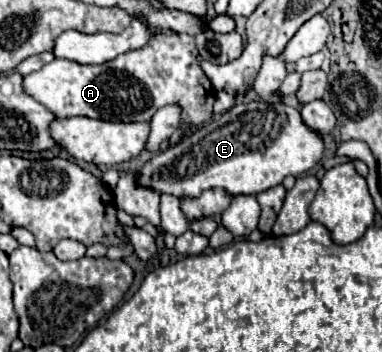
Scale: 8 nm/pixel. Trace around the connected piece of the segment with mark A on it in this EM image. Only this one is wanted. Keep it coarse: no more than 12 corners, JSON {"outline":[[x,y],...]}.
{"outline":[[152,31],[102,65],[54,59],[24,91],[58,117],[210,119],[194,37]]}

